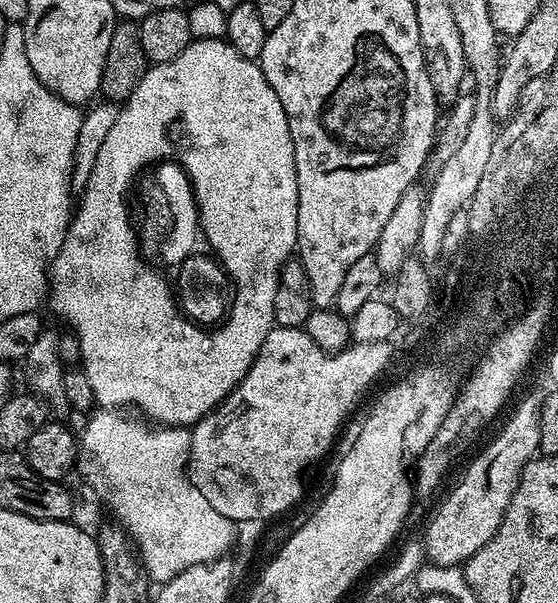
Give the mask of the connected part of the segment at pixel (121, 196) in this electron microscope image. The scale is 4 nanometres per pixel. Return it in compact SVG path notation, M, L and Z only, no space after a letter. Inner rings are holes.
M191 40L190 45L176 59L172 59L163 65L150 65L146 70L144 79L140 79L140 87L132 91L132 95L119 108L116 124L112 131L108 131L104 144L100 146L100 156L96 159L96 167L92 167L92 177L88 179L86 188L81 190L76 208L73 210L70 226L66 228L66 238L60 247L60 251L50 262L48 274L48 305L54 308L58 317L63 317L70 324L69 332L77 337L80 343L82 359L81 368L86 368L86 381L94 392L97 404L102 407L126 407L122 405L135 405L142 413L147 413L151 422L162 427L193 427L197 425L201 417L205 417L231 391L244 379L244 375L252 367L254 356L260 351L264 339L268 339L271 329L275 328L274 304L276 303L276 287L278 276L282 270L282 264L291 260L298 244L298 180L296 179L296 163L294 162L294 148L292 147L292 135L288 131L288 119L284 115L284 107L280 107L280 99L276 99L276 91L268 87L268 79L264 79L262 67L258 61L250 61L240 51L230 46L229 41L196 41ZM166 133L190 133L190 145L182 145L178 149L178 161L182 169L172 162L166 161L163 165L157 165L165 157L174 153L174 145ZM187 181L190 184L190 193L194 196L195 209L188 213L192 223L200 223L204 227L204 235L209 235L212 242L212 251L215 257L221 257L230 273L238 280L238 305L234 309L225 329L215 331L212 335L197 333L193 327L186 325L183 316L173 309L170 296L168 296L167 281L162 277L157 268L146 262L148 256L148 226L153 227L159 217L153 212L146 213L146 225L138 221L134 212L138 205L134 202L134 196L138 188L143 185L148 192L154 193L158 185L182 185Z

